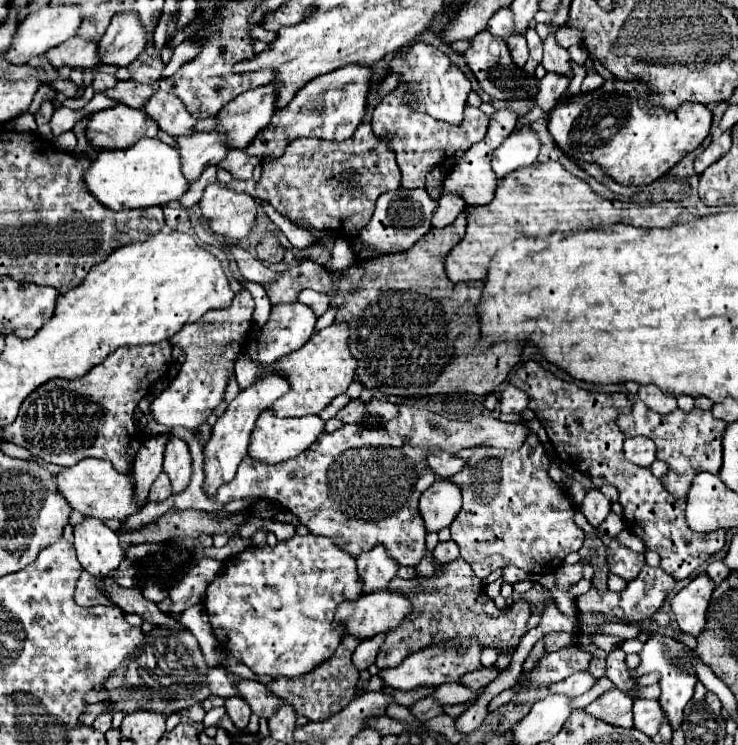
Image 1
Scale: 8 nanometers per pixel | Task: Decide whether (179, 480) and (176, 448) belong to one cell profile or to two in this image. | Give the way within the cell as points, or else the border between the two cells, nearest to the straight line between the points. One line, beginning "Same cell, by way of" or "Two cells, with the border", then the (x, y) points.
Same cell, by way of (186, 470)

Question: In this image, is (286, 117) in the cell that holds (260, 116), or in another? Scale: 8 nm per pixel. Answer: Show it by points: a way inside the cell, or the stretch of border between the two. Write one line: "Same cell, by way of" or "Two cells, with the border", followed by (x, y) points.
Two cells, with the border (246, 149), (251, 142), (256, 141), (256, 137), (260, 133), (264, 133), (268, 129), (276, 115), (276, 109)

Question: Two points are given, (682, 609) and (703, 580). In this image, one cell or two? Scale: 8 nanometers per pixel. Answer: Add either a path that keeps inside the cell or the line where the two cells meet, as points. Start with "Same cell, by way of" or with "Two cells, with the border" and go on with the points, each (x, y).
Same cell, by way of (692, 590)

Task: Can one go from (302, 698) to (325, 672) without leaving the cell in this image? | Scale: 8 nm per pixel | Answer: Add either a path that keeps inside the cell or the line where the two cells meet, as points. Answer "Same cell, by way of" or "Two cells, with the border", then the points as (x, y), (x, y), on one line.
Same cell, by way of (308, 679)

